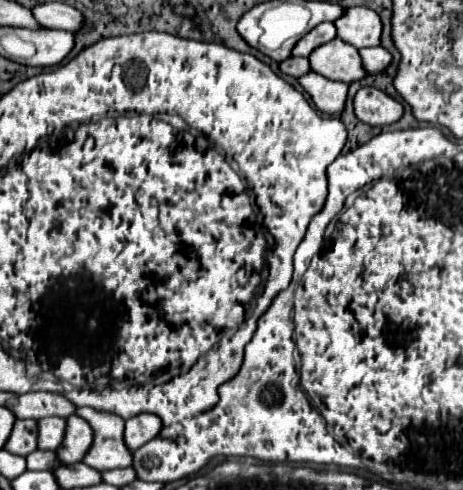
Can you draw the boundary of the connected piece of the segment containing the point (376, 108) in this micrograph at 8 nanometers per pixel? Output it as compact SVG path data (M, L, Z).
M361 87L353 99L355 115L367 125L391 125L401 119L403 105L375 87Z

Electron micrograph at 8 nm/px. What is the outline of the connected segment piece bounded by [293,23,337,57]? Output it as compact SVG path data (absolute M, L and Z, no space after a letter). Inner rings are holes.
M321 23L321 25L317 25L315 29L311 29L305 37L301 37L301 41L297 41L297 45L293 47L293 55L309 57L309 53L311 53L315 47L319 47L319 45L323 45L323 43L335 39L335 37L337 37L335 25L333 25L333 23Z

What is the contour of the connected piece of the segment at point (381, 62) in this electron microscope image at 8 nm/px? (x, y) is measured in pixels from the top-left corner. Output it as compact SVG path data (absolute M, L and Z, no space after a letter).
M381 45L379 47L369 47L369 49L361 49L359 55L361 55L361 63L363 63L367 73L379 73L391 63L391 55Z

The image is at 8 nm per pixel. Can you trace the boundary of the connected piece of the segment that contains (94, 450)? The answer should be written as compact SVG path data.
M79 407L75 415L83 417L93 429L93 443L83 457L83 463L97 469L121 469L129 467L133 461L131 451L123 443L123 425L121 417L113 413L99 413L91 407Z

